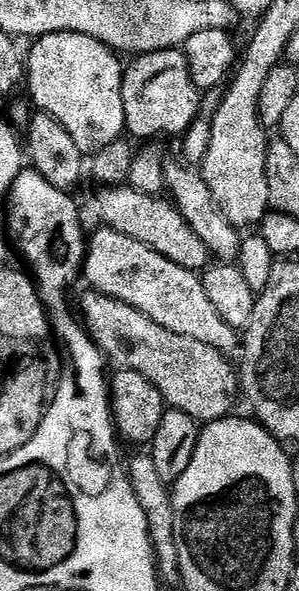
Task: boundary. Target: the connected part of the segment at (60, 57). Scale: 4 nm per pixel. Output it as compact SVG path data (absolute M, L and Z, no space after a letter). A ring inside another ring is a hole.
M60 32L59 34L45 34L37 39L34 46L28 50L26 63L25 85L30 85L29 101L43 114L52 116L76 140L76 148L80 148L83 156L93 156L100 152L100 148L108 148L118 138L123 137L126 129L124 120L124 100L122 99L123 63L118 63L119 55L100 40L83 34Z

